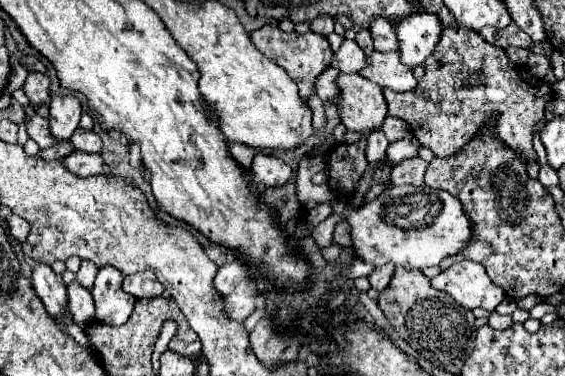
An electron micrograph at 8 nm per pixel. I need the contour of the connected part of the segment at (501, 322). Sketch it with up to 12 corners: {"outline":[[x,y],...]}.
{"outline":[[492,312],[488,324],[496,330],[506,330],[512,324],[510,316]]}

